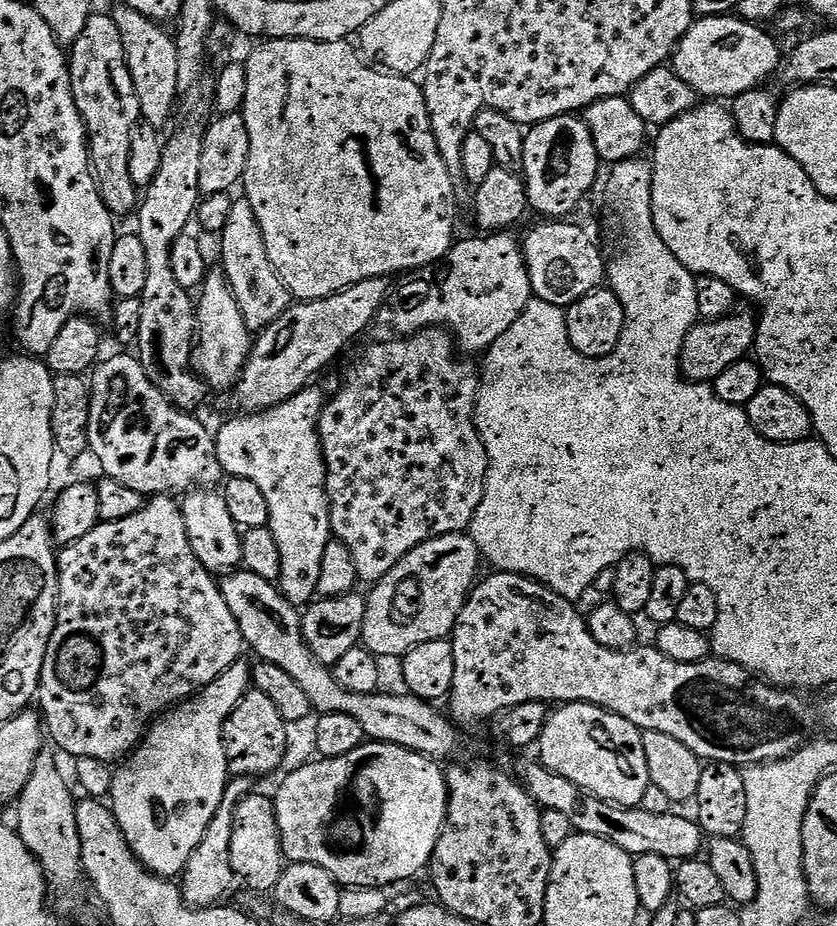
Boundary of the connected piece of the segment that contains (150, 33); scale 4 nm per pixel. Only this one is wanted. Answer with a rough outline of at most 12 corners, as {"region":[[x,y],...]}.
{"region":[[120,2],[122,34],[143,123],[167,129],[181,95],[167,27]]}

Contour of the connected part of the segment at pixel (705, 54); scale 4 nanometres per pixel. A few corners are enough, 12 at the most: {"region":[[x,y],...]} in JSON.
{"region":[[736,14],[701,16],[670,67],[700,98],[761,87],[775,38]]}

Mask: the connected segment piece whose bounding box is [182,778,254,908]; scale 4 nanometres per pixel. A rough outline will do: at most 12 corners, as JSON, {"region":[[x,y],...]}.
{"region":[[229,779],[182,873],[184,903],[211,908],[237,883],[230,838],[253,781]]}

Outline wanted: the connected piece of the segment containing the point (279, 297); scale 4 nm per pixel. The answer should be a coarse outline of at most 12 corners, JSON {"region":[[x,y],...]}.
{"region":[[247,198],[233,199],[220,264],[259,334],[294,303]]}

